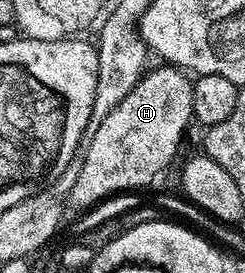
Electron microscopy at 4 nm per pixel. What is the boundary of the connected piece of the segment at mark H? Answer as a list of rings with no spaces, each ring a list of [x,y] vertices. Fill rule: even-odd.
[[[159,64],[159,67],[148,69],[142,80],[101,120],[101,128],[93,132],[91,143],[82,151],[83,163],[77,184],[71,190],[71,198],[82,208],[91,208],[96,203],[118,195],[120,192],[135,192],[138,186],[147,186],[171,161],[183,142],[183,133],[187,125],[193,122],[193,82],[182,69],[170,64]]]

